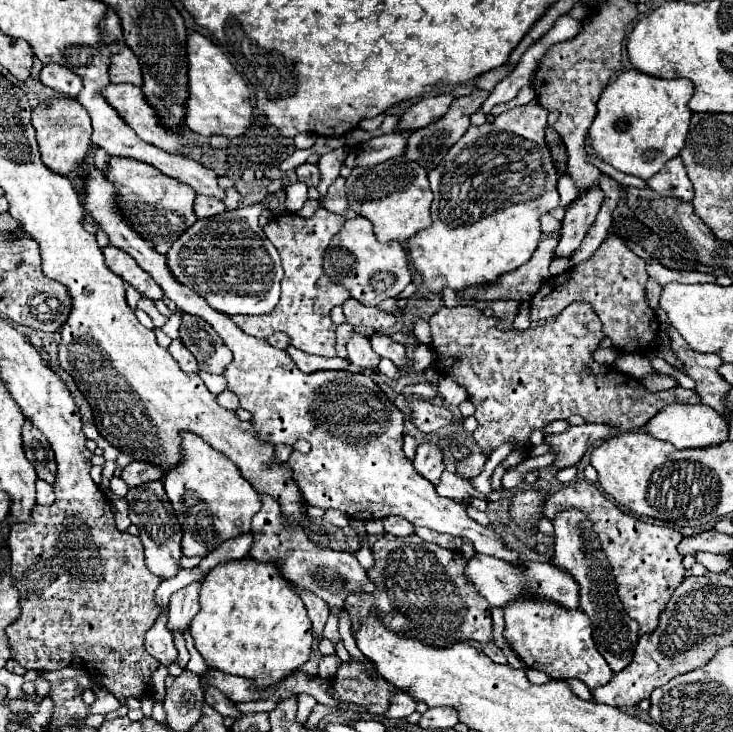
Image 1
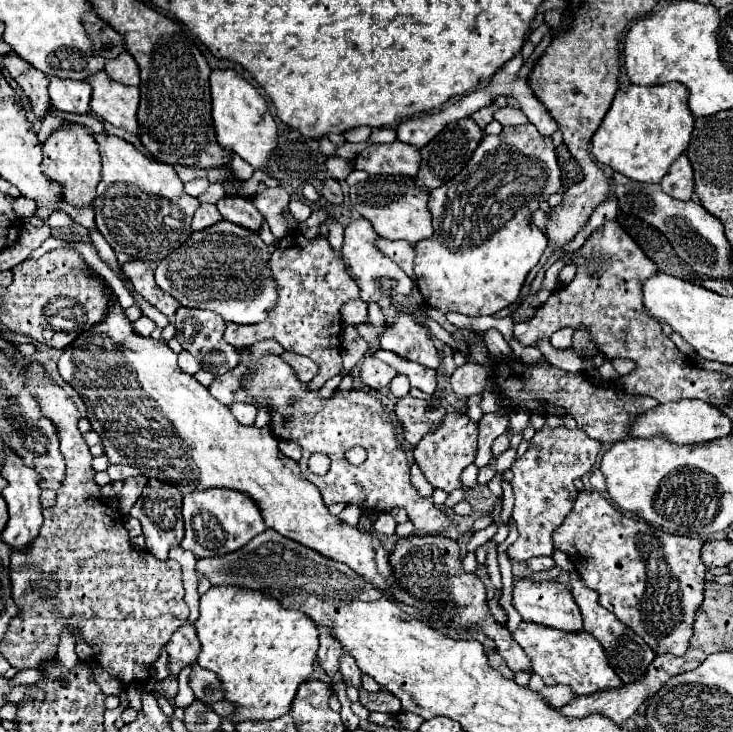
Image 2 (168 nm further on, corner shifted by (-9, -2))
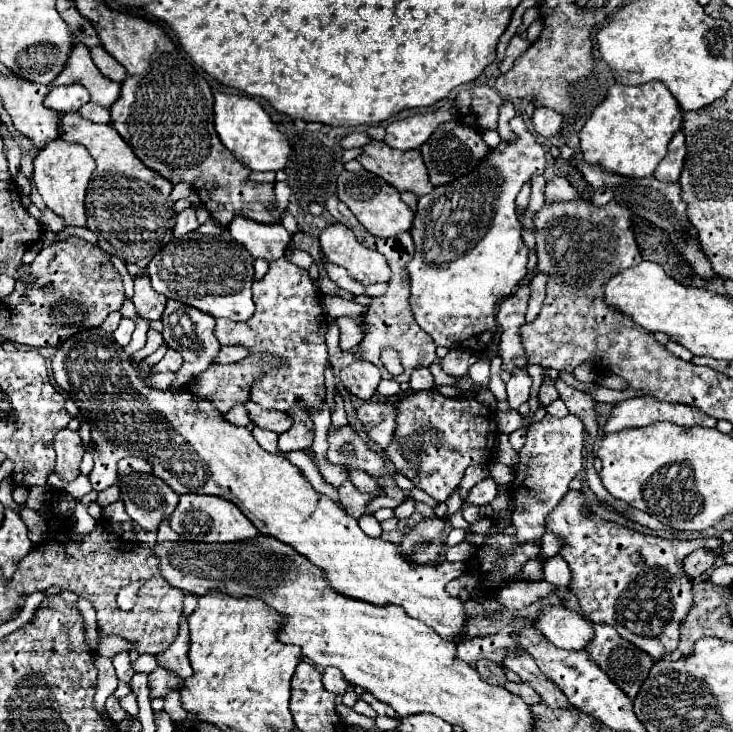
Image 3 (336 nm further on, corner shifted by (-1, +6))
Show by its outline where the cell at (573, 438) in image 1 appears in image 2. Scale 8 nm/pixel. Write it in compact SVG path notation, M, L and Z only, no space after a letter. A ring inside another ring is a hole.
M544 425L540 431L536 431L536 435L530 439L528 451L510 467L514 473L512 489L516 497L512 519L518 527L518 539L506 549L506 555L510 559L528 561L530 557L554 553L552 533L564 523L576 503L578 489L574 487L574 481L592 469L598 451L600 441L586 437L582 429L552 429Z

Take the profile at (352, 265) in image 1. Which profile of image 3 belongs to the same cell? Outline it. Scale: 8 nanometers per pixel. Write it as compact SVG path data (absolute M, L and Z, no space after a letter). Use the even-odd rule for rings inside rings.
M334 223L324 229L320 235L320 247L328 261L344 267L350 277L362 285L390 281L390 267L382 253L366 249L344 225Z

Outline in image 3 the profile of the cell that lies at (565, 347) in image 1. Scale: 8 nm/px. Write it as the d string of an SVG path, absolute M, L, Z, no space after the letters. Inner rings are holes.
M594 403L594 411L596 411L596 421L598 421L598 427L604 429L608 417L610 417L610 411L612 411L614 403Z

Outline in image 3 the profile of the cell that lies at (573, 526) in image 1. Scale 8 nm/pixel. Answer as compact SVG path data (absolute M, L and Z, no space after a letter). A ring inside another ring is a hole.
M592 625L594 629L594 639L590 641L590 645L586 645L586 649L590 649L590 659L594 663L598 663L598 667L602 671L606 671L606 675L630 697L634 699L636 693L640 691L640 685L642 681L648 677L648 671L650 667L654 665L654 659L638 649L636 645L630 645L630 641L618 637L618 633L614 629L610 629L610 625Z

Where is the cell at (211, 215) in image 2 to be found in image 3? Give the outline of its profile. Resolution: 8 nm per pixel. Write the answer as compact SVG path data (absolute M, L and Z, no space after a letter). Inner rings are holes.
M188 207L182 213L178 213L176 217L176 227L174 227L174 237L180 237L184 233L190 233L198 229L198 219L196 219L196 209Z

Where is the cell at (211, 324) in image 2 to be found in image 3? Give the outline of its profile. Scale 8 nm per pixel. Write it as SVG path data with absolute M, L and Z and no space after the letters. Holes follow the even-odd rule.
M170 299L164 315L162 315L162 323L164 323L164 343L172 349L176 349L182 357L184 357L184 365L178 369L178 377L172 381L172 385L176 387L184 387L192 381L192 377L196 377L198 373L206 371L210 365L214 365L214 357L218 355L220 343L214 337L214 323L216 319L210 317L210 313L202 313L200 309L194 309L190 305L182 305L180 301Z

